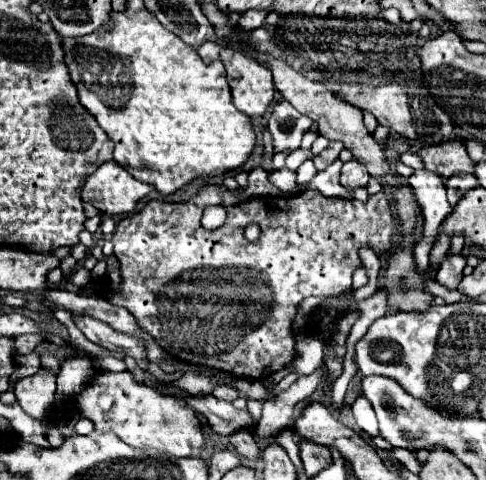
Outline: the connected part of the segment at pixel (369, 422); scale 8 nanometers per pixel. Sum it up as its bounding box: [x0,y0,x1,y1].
[353,397,379,437]

